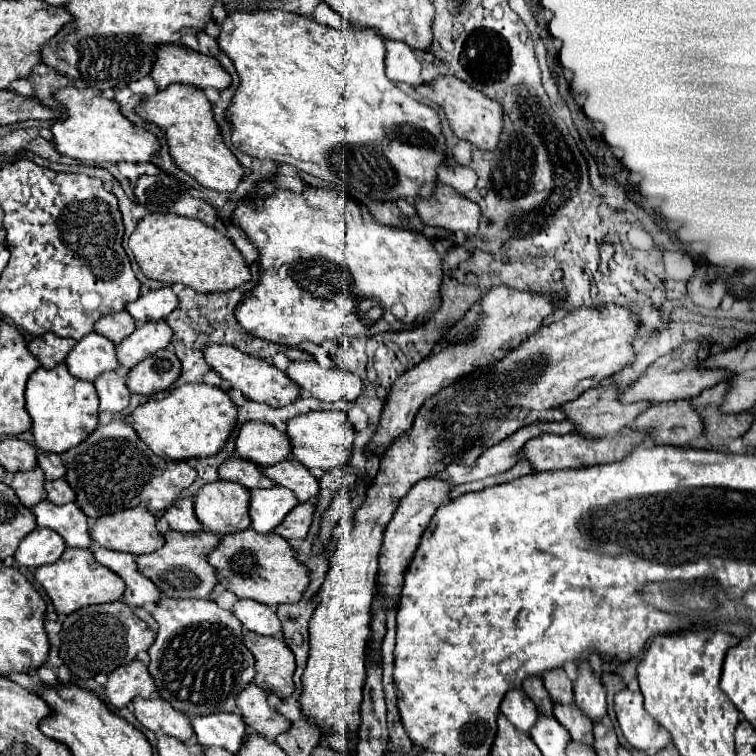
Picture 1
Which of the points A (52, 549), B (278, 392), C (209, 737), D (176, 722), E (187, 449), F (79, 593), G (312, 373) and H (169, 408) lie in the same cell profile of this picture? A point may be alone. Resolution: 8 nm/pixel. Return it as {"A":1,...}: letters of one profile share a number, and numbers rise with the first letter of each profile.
{"A":1,"B":2,"C":3,"D":4,"E":5,"F":6,"G":7,"H":5}

